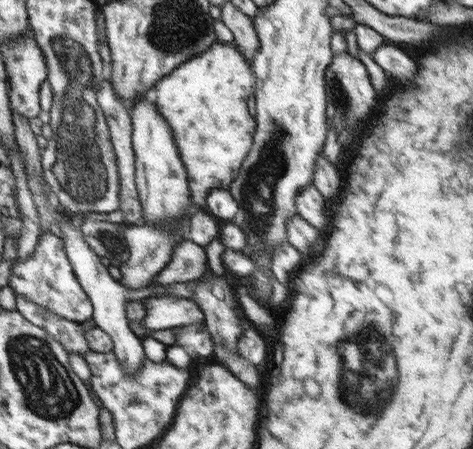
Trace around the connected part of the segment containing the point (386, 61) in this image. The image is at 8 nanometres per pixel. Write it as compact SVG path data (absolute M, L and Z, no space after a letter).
M382 44L371 56L380 68L400 81L412 81L414 75L418 73L416 72L418 64L398 47Z

